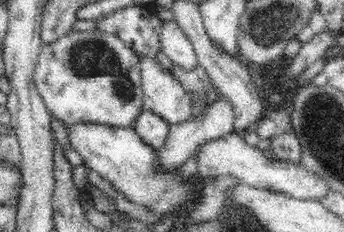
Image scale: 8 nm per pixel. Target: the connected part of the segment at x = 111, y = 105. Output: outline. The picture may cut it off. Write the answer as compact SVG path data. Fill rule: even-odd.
M72 29L52 42L43 43L34 80L49 112L65 124L89 120L128 127L133 126L138 110L142 109L136 52L111 32Z

